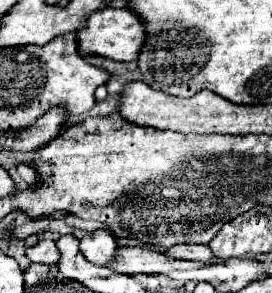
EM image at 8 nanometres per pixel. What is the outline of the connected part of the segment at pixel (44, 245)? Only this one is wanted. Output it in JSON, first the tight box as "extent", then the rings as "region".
{"extent":[25,240,59,264],"region":[[[39,240],[39,244],[27,248],[25,254],[31,262],[41,262],[41,264],[57,264],[59,258],[59,250],[53,240]]]}

